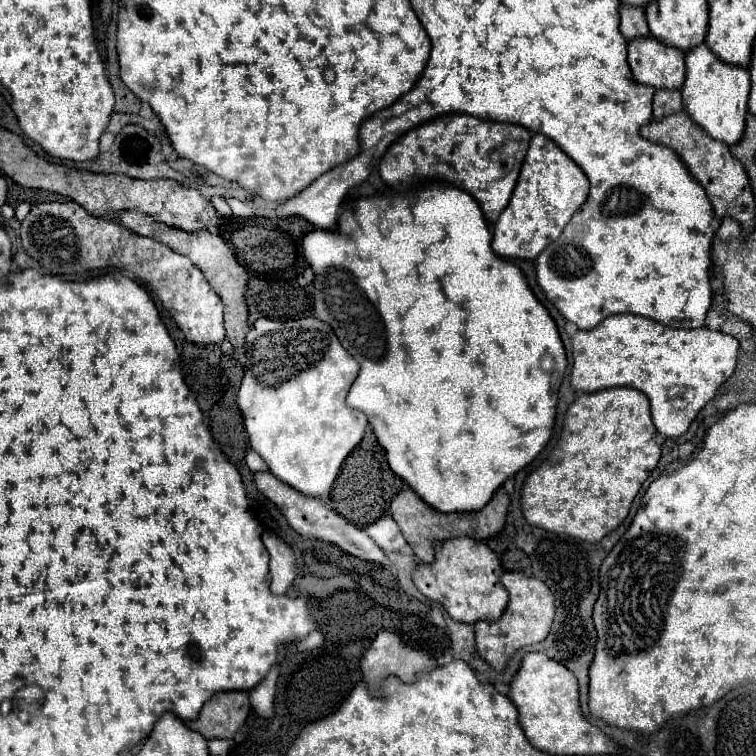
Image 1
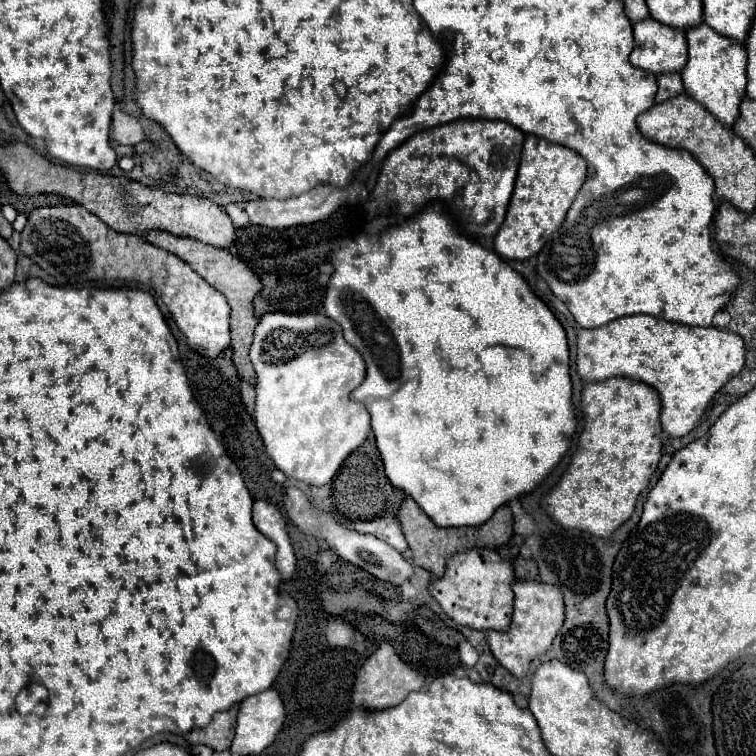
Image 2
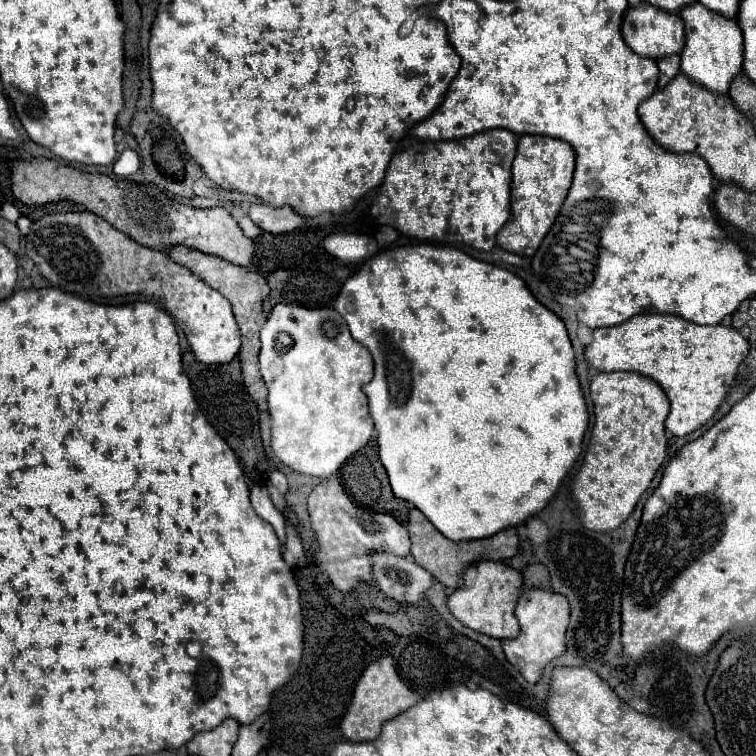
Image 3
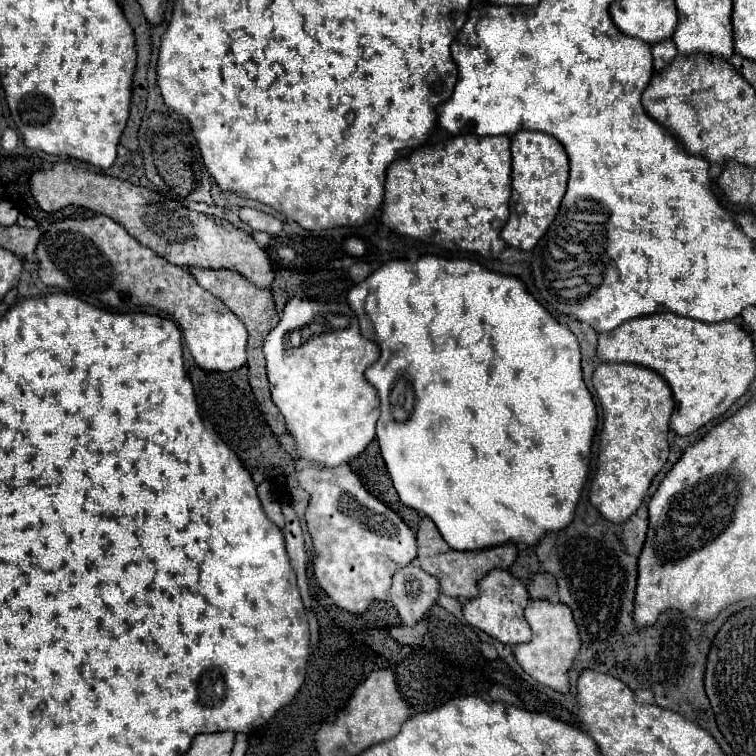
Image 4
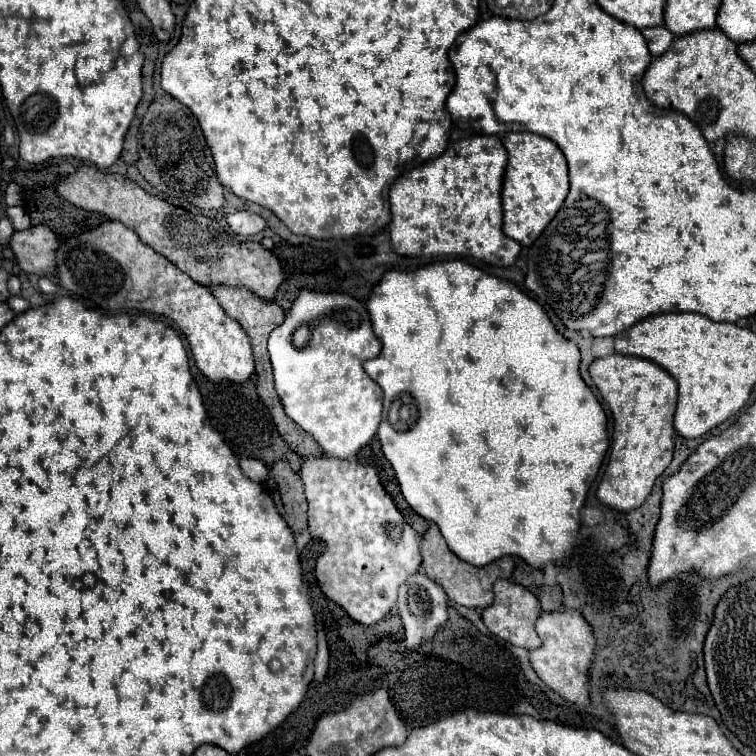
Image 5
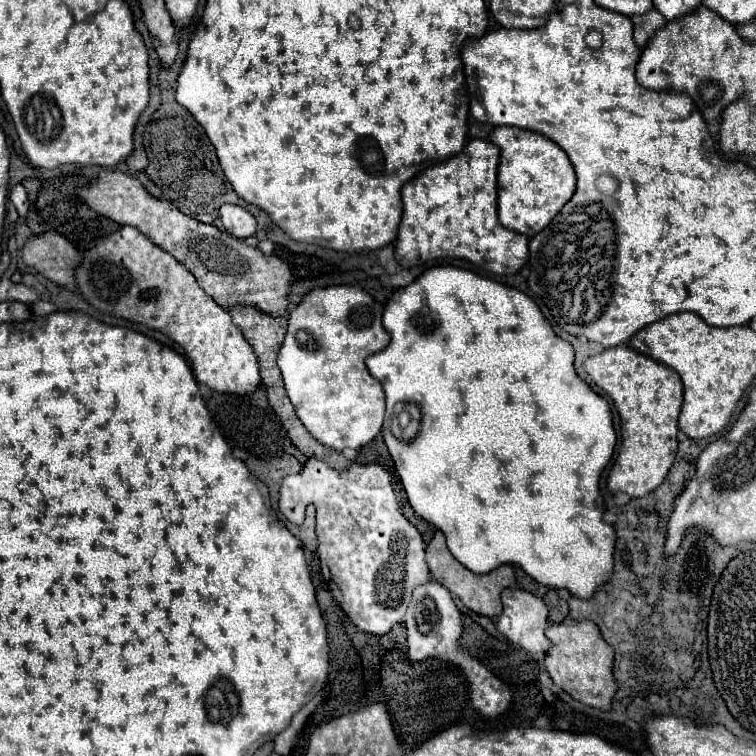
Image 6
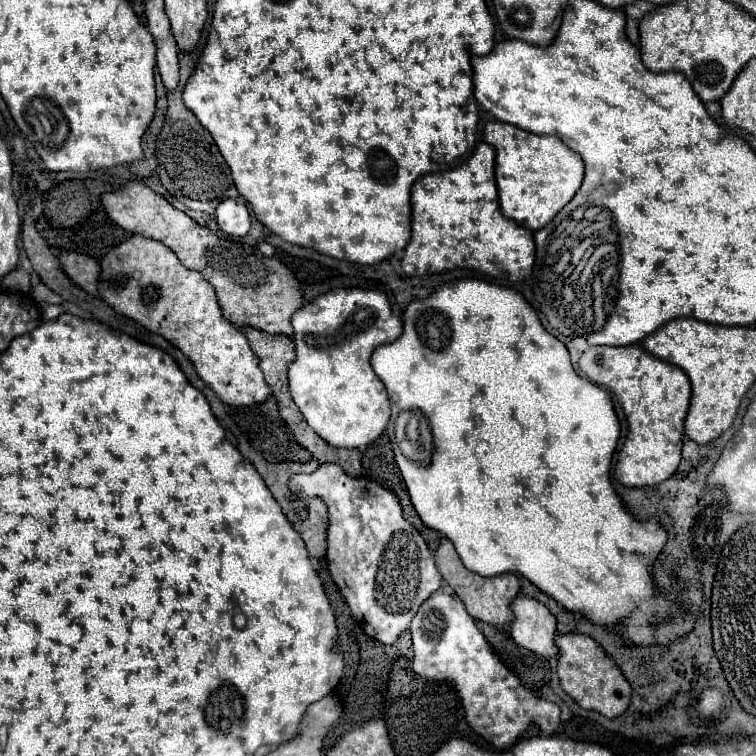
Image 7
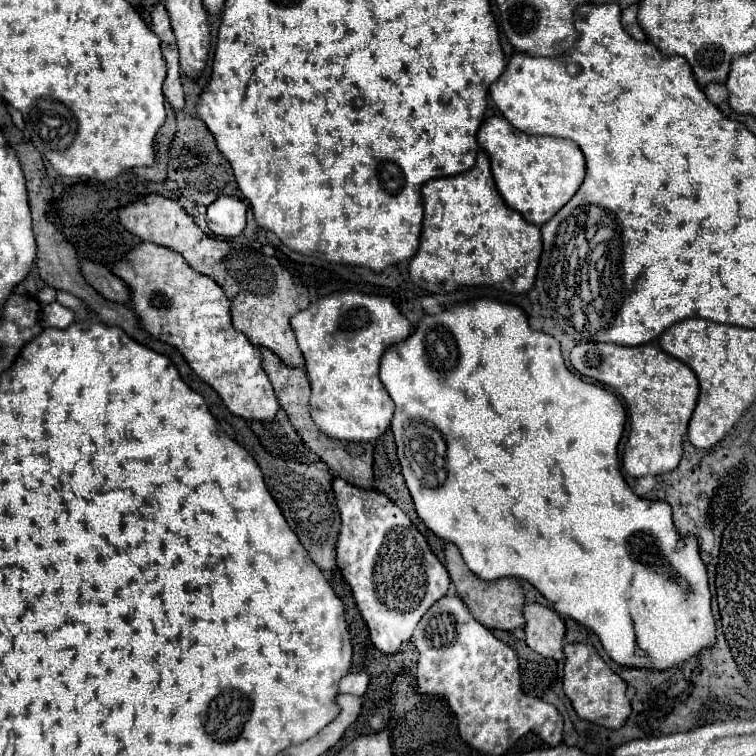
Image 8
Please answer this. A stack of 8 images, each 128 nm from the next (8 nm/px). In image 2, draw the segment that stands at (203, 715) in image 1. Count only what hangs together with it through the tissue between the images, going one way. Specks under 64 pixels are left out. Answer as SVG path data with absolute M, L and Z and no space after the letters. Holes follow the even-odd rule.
M232 706L228 712L214 714L212 722L206 728L196 728L196 730L188 732L184 738L192 746L204 744L204 746L210 746L216 752L224 752L232 744L236 716L238 716L238 706Z

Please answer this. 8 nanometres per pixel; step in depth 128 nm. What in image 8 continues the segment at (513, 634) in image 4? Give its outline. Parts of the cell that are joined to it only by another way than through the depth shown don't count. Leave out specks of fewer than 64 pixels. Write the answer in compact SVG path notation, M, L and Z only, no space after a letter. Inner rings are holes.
M526 604L526 642L528 646L552 660L564 660L564 636L566 624L562 616L542 604Z

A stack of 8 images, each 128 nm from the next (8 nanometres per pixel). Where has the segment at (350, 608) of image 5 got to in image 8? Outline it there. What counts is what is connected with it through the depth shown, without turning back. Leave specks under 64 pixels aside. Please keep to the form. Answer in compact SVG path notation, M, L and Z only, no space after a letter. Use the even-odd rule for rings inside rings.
M334 478L334 494L342 518L342 528L340 528L340 538L336 546L336 560L342 576L352 588L356 606L360 614L366 620L366 626L370 630L372 644L382 650L384 654L396 654L400 644L408 642L412 638L412 632L420 618L426 614L426 610L446 596L448 586L450 586L450 576L444 564L432 554L430 546L426 544L426 538L418 532L418 528L410 522L410 518L394 504L390 502L384 494L376 490L364 490L356 488L340 478Z

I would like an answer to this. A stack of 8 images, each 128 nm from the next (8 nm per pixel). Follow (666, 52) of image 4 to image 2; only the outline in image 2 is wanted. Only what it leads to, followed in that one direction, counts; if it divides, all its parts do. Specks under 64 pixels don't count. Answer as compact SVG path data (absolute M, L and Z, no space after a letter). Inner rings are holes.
M658 76L658 94L656 102L664 102L676 94L680 94L682 88L682 78L680 76Z

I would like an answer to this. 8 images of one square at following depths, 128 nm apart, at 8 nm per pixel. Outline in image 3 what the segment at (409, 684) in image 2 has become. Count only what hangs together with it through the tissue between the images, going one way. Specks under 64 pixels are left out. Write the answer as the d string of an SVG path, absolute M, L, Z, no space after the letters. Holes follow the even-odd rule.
M384 656L376 662L372 662L364 674L360 676L356 688L354 688L354 696L352 702L340 722L340 730L342 736L346 740L352 742L366 742L366 740L376 740L376 736L380 736L380 728L384 722L396 718L400 712L406 712L412 704L416 704L416 692L410 690L402 678L398 676L394 662L390 656Z

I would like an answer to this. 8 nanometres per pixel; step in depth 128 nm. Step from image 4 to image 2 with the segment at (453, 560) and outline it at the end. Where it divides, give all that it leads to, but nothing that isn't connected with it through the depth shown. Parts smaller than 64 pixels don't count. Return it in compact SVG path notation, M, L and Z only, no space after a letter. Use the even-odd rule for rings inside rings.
M406 498L402 502L400 508L400 524L404 530L404 536L408 540L408 546L412 550L412 560L416 566L432 572L436 578L444 576L444 568L446 568L446 560L448 556L462 552L462 550L470 550L470 548L488 548L488 550L496 550L498 546L508 544L508 540L512 538L514 530L512 530L512 512L508 506L502 506L484 526L480 528L440 528L436 526L432 520L428 520L428 516L422 512L422 508L412 500Z

